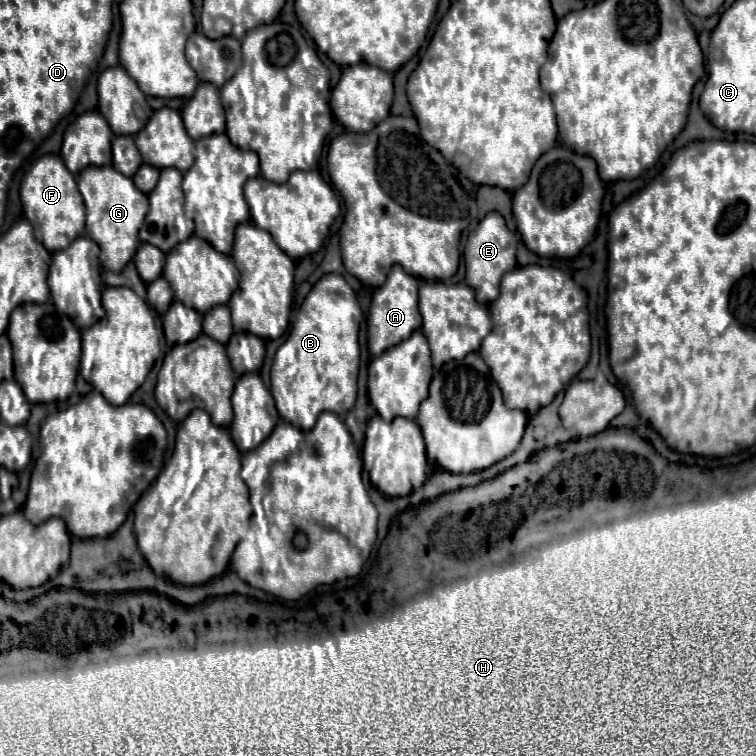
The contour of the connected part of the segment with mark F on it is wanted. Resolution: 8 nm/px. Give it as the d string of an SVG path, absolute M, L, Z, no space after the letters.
M42 156L30 168L20 186L20 198L24 204L24 214L34 226L36 238L46 246L48 252L66 248L84 232L84 200L76 188L74 176L68 172L68 168L64 168L64 160L60 160L60 156Z

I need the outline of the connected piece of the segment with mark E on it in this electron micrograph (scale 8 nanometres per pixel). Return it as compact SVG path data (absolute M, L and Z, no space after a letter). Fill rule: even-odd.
M490 212L476 230L468 236L466 250L464 250L464 262L466 262L466 284L474 288L476 300L480 304L490 304L496 300L500 290L500 280L504 272L510 272L516 268L516 236L506 228L506 222L500 214Z

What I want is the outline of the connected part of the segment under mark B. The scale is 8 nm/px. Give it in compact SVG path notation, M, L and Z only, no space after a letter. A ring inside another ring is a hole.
M340 274L322 276L310 294L306 296L302 308L296 314L288 340L278 348L272 364L272 396L280 416L292 426L308 432L314 428L320 412L328 410L334 414L344 414L352 410L356 402L356 382L360 366L360 348L358 348L358 328L362 322L362 310L356 300L354 290L346 284Z

